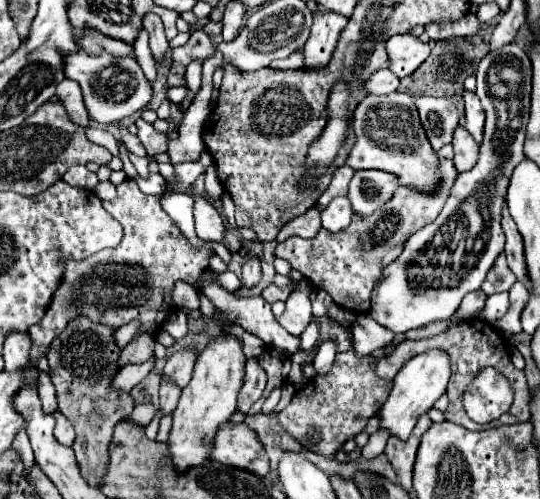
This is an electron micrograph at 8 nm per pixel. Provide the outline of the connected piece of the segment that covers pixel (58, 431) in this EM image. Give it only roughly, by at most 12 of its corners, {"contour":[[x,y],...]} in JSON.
{"contour":[[54,413],[56,427],[54,437],[72,447],[74,443],[74,427],[72,423],[60,413]]}

